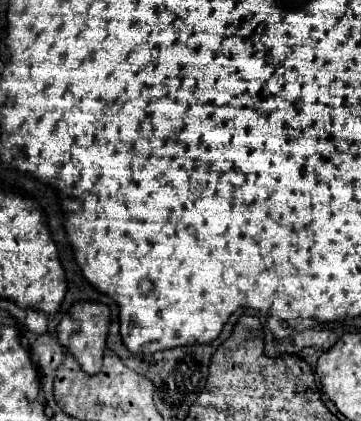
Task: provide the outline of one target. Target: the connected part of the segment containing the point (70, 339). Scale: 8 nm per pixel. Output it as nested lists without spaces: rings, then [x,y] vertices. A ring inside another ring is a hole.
[[[79,302],[73,304],[71,310],[61,318],[57,326],[57,340],[69,354],[75,356],[77,364],[87,376],[95,376],[101,370],[107,330],[109,330],[109,308],[95,302]]]

